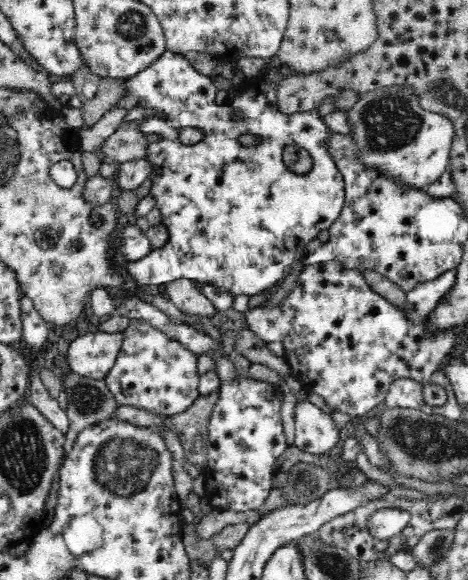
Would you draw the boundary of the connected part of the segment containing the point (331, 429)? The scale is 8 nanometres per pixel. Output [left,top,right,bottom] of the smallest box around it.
[294,399,339,454]

